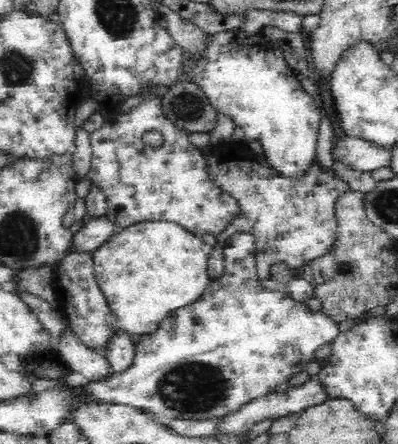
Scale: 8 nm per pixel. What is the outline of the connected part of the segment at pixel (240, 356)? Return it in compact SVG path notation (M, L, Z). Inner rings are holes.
M236 231L231 232L227 236L225 246L222 249L222 263L224 266L224 272L220 278L212 281L207 289L204 290L204 294L200 294L200 298L196 299L196 302L191 302L186 306L181 306L179 309L171 310L158 322L156 330L149 331L148 333L141 334L135 338L135 351L133 354L132 362L124 370L114 371L110 378L102 380L102 382L90 382L86 384L88 390L106 401L112 401L117 403L130 404L139 406L140 408L152 413L161 419L167 421L184 418L186 420L194 420L197 418L210 418L216 415L226 415L236 410L240 410L242 406L248 404L255 398L260 398L264 394L270 394L275 392L276 386L280 384L288 383L290 378L305 370L306 364L315 360L314 352L318 348L330 346L331 342L340 334L340 323L336 321L328 312L323 309L314 312L308 304L297 301L290 298L288 294L274 292L272 290L264 289L264 286L260 284L257 277L257 242L256 237L248 231Z

